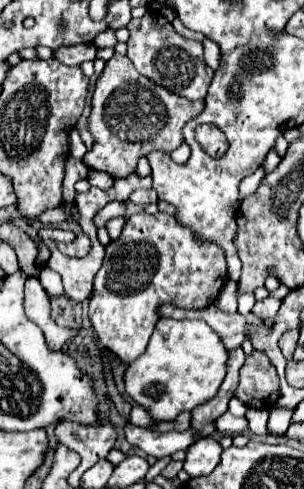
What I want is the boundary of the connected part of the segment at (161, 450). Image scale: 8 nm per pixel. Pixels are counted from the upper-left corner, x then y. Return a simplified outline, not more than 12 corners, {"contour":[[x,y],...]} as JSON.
{"contour":[[124,425],[130,445],[160,459],[188,449],[194,429],[154,433]]}

